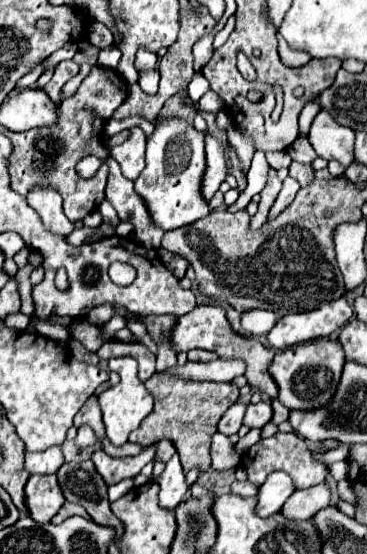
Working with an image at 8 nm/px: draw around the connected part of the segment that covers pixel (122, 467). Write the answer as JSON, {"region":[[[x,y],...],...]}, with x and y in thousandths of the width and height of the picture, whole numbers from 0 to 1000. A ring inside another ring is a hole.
{"region":[[[428,801],[401,805],[384,819],[357,823],[357,827],[308,827],[308,823],[286,819],[281,812],[264,812],[248,823],[248,830],[253,830],[264,852],[281,859],[281,866],[302,877],[302,874],[319,874],[341,863],[373,859],[401,834],[422,830],[422,816],[428,816]]]}

